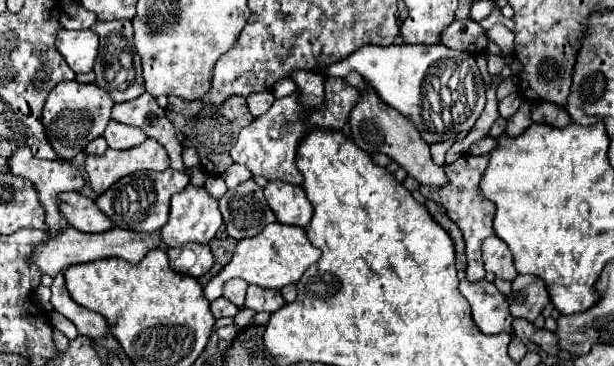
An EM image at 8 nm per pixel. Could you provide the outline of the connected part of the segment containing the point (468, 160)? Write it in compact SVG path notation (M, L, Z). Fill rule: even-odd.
M463 154L457 162L445 164L445 174L449 178L447 186L433 188L433 186L421 186L421 194L437 204L443 204L447 210L449 218L461 228L465 246L467 246L467 280L469 282L479 282L485 278L485 268L483 268L483 258L481 258L481 244L485 238L493 236L493 216L495 216L495 204L489 202L481 190L479 190L479 180L489 164L489 156L473 156L473 154Z

